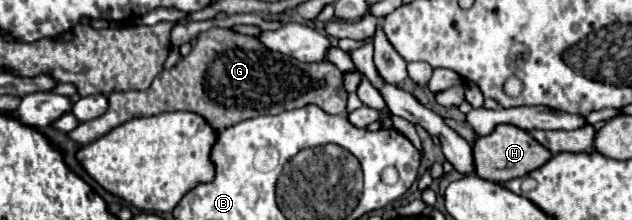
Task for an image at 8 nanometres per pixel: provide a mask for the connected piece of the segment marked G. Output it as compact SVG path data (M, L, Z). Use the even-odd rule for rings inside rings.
M210 28L198 36L192 52L174 68L162 70L148 90L112 92L108 96L108 112L96 120L82 122L70 132L70 138L84 146L132 118L174 110L196 112L216 130L224 130L248 118L280 114L308 104L316 104L328 114L344 114L346 100L344 76L332 62L304 64L268 50L254 36L244 36L226 28Z

